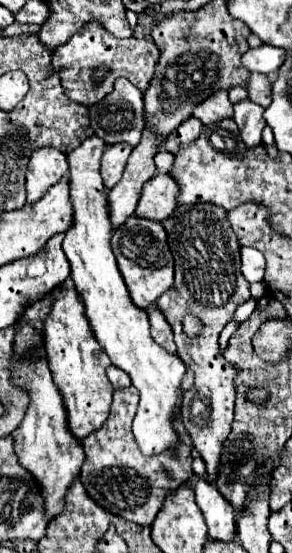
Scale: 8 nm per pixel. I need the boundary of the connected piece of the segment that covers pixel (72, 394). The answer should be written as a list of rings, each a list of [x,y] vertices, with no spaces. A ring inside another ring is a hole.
[[[67,284],[65,290],[53,290],[53,296],[55,296],[55,304],[49,318],[45,320],[43,342],[45,342],[49,368],[53,374],[53,384],[57,386],[65,402],[67,426],[71,434],[81,442],[93,430],[101,428],[109,418],[113,386],[105,370],[111,366],[111,360],[105,354],[105,350],[99,346],[85,318],[85,306],[77,290]]]

